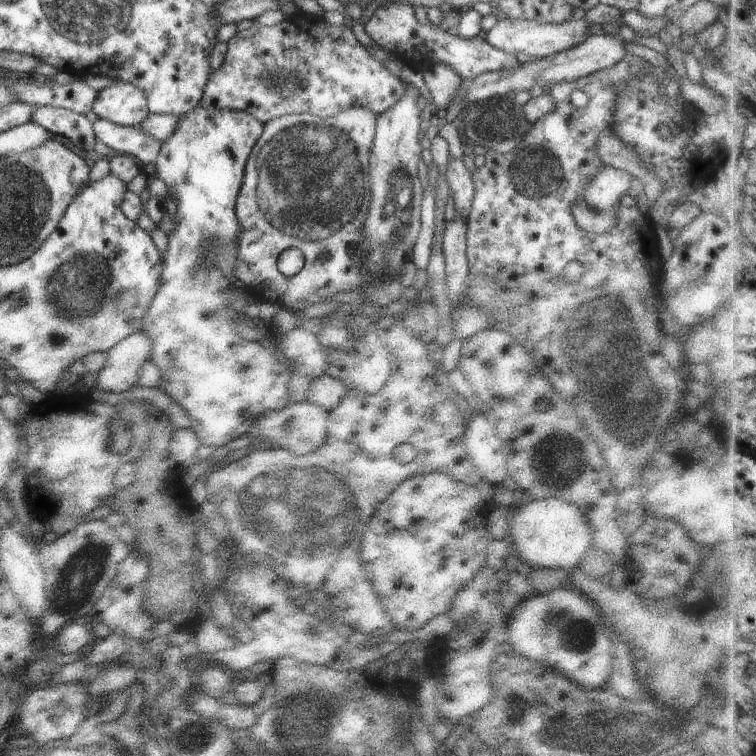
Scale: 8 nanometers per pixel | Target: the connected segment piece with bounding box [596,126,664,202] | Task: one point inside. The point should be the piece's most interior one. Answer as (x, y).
(611, 150)

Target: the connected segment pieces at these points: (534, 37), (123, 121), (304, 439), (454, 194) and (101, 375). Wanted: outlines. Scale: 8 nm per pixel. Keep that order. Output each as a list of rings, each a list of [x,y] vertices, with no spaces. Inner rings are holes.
[[[504,18],[496,23],[492,30],[483,34],[485,40],[494,48],[516,55],[525,53],[528,56],[537,56],[539,59],[551,56],[552,54],[568,50],[572,46],[582,44],[588,36],[589,23],[585,19],[570,19],[562,23],[538,23],[532,20],[515,20],[514,18]]]
[[[116,82],[100,90],[93,111],[102,120],[124,127],[137,127],[149,114],[144,92],[128,82]]]
[[[297,402],[284,406],[282,410],[272,410],[272,412],[264,412],[248,430],[248,435],[256,438],[256,441],[270,442],[275,448],[282,448],[288,452],[298,455],[310,454],[314,450],[318,450],[326,438],[328,432],[326,430],[328,412],[319,408],[312,403]]]
[[[450,157],[446,176],[455,212],[458,212],[458,216],[468,224],[468,214],[472,210],[472,200],[474,200],[473,174],[466,169],[462,160]]]
[[[138,330],[107,351],[104,367],[96,374],[96,390],[121,393],[137,385],[138,370],[149,360],[154,342]]]

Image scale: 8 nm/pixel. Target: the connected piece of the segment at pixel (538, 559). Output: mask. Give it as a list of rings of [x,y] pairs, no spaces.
[[[558,498],[532,499],[524,506],[516,509],[510,518],[509,530],[512,533],[513,554],[519,561],[527,563],[530,568],[571,569],[579,565],[584,554],[592,548],[592,528],[588,526],[588,518],[584,511],[572,502],[564,502]]]

